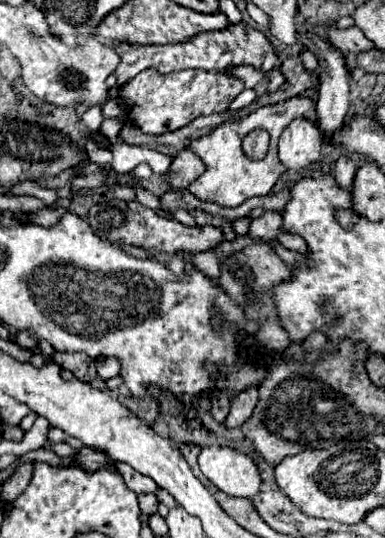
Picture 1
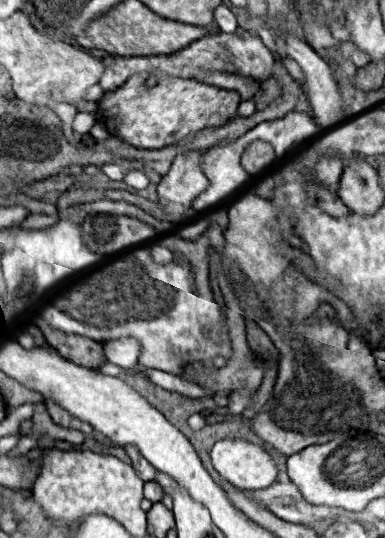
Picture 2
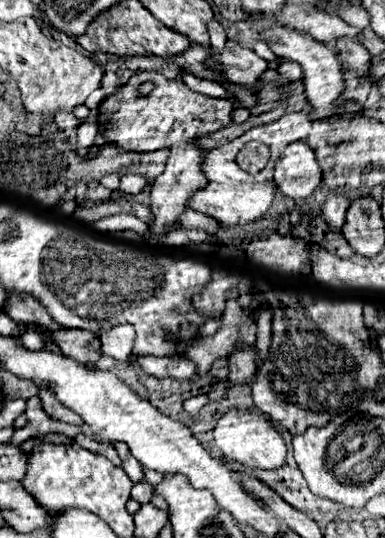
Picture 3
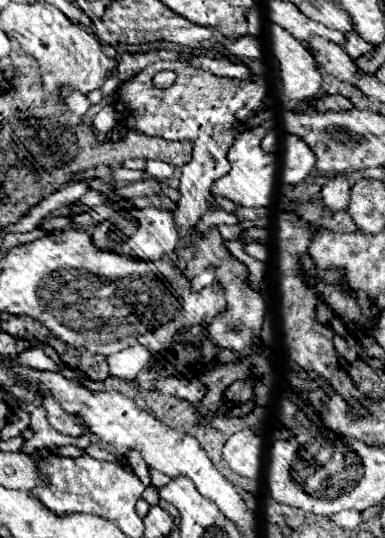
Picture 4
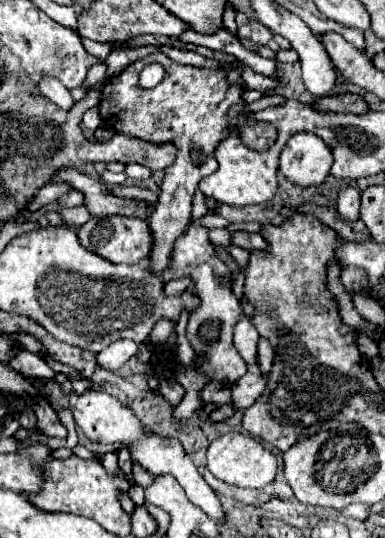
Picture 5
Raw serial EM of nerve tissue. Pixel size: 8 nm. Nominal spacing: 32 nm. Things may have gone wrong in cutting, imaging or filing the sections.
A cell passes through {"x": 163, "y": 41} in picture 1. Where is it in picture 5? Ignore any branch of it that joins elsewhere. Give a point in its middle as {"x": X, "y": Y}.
{"x": 122, "y": 15}

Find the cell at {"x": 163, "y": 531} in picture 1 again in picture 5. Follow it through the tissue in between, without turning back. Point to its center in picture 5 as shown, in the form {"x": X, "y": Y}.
{"x": 144, "y": 526}

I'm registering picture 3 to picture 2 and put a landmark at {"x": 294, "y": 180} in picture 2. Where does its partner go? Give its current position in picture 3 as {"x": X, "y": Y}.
{"x": 306, "y": 216}

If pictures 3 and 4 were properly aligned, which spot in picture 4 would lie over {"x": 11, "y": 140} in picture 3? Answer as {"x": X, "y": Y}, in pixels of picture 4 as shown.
{"x": 21, "y": 125}

